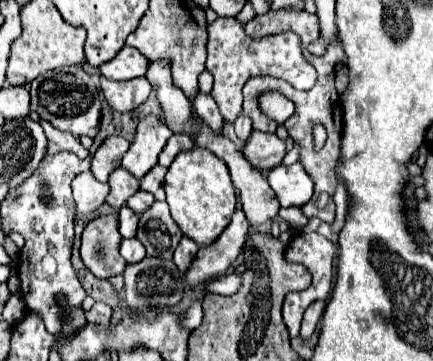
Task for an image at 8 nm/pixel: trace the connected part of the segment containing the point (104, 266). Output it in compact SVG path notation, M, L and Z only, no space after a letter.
M99 216L91 220L81 236L81 260L97 278L123 274L127 262L119 254L121 244L117 216Z

